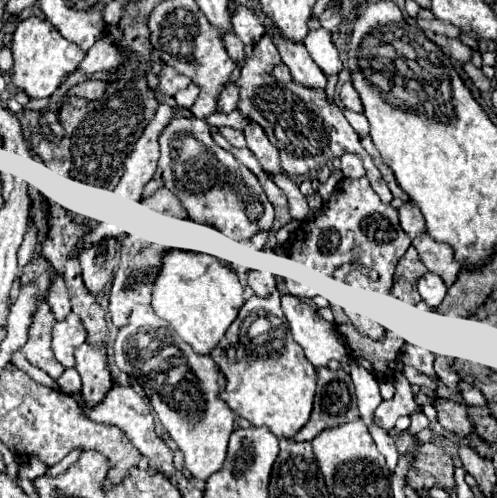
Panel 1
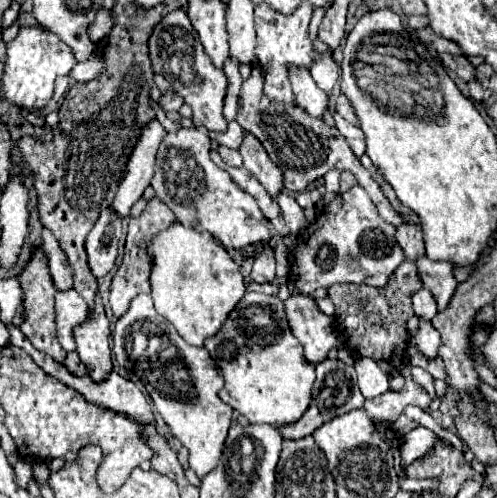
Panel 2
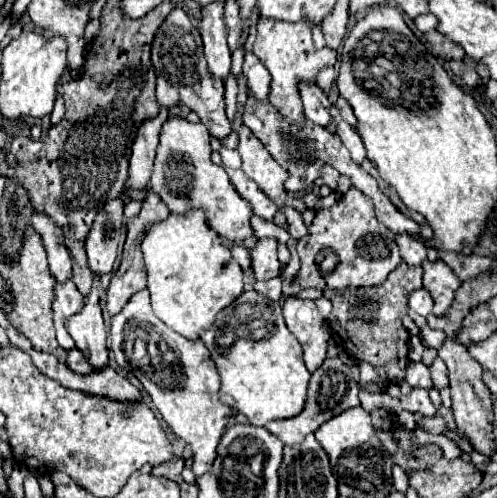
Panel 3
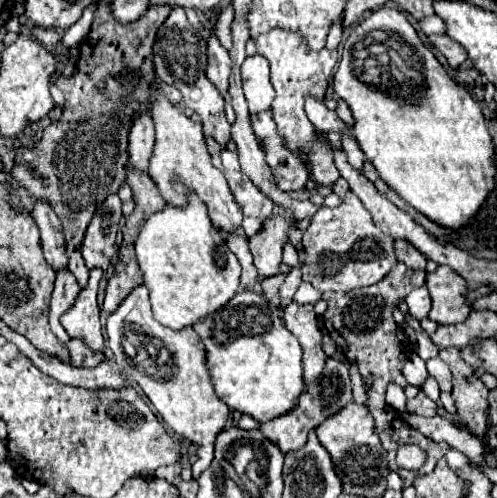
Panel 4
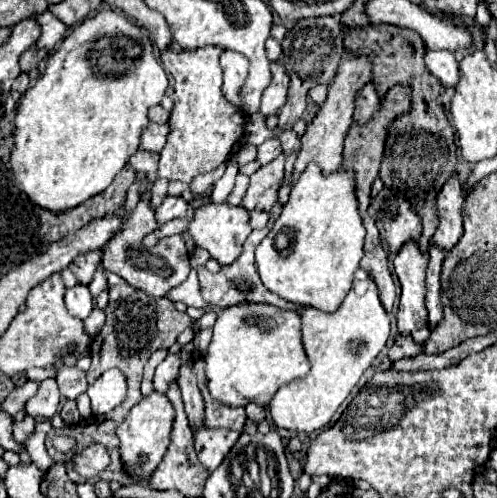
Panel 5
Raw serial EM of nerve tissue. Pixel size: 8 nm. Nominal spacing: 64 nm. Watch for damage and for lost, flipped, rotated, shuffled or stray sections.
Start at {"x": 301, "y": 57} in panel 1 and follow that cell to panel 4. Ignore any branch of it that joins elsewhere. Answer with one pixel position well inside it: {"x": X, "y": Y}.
{"x": 324, "y": 120}

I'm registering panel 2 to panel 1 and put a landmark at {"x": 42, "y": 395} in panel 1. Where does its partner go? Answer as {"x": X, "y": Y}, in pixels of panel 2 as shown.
{"x": 47, "y": 380}

